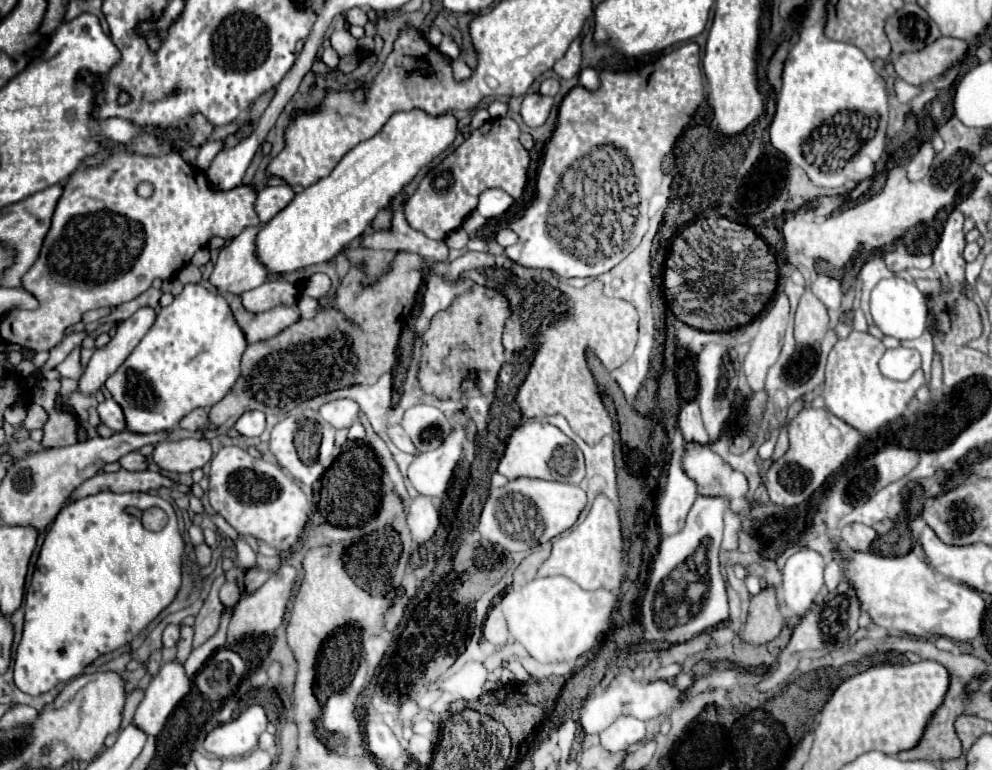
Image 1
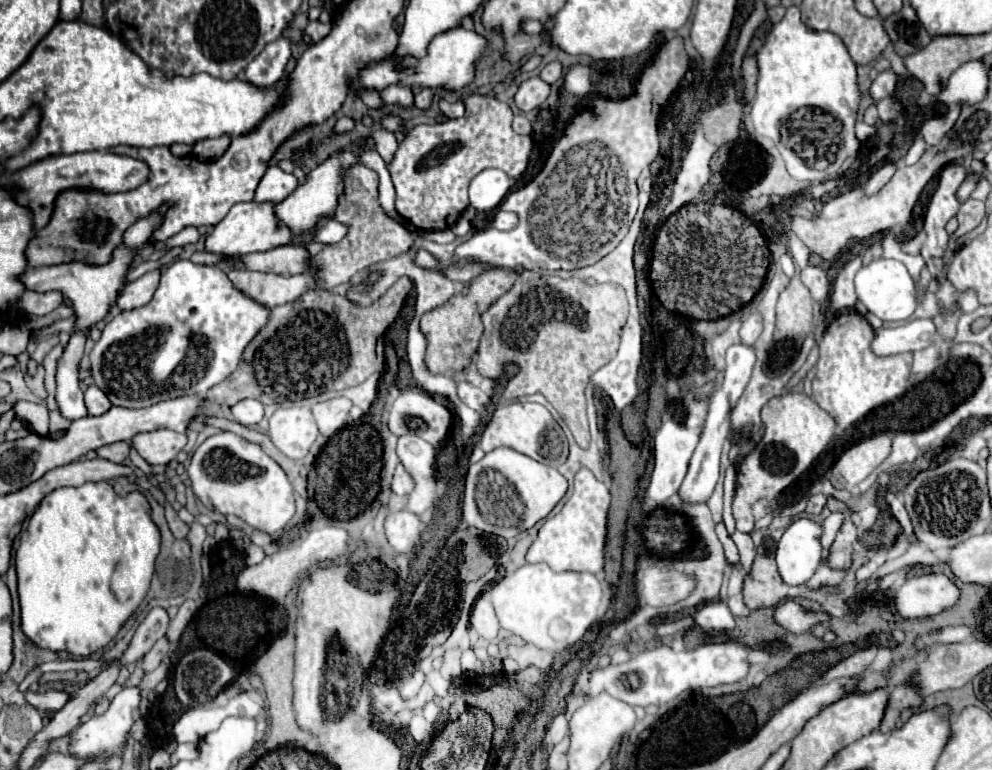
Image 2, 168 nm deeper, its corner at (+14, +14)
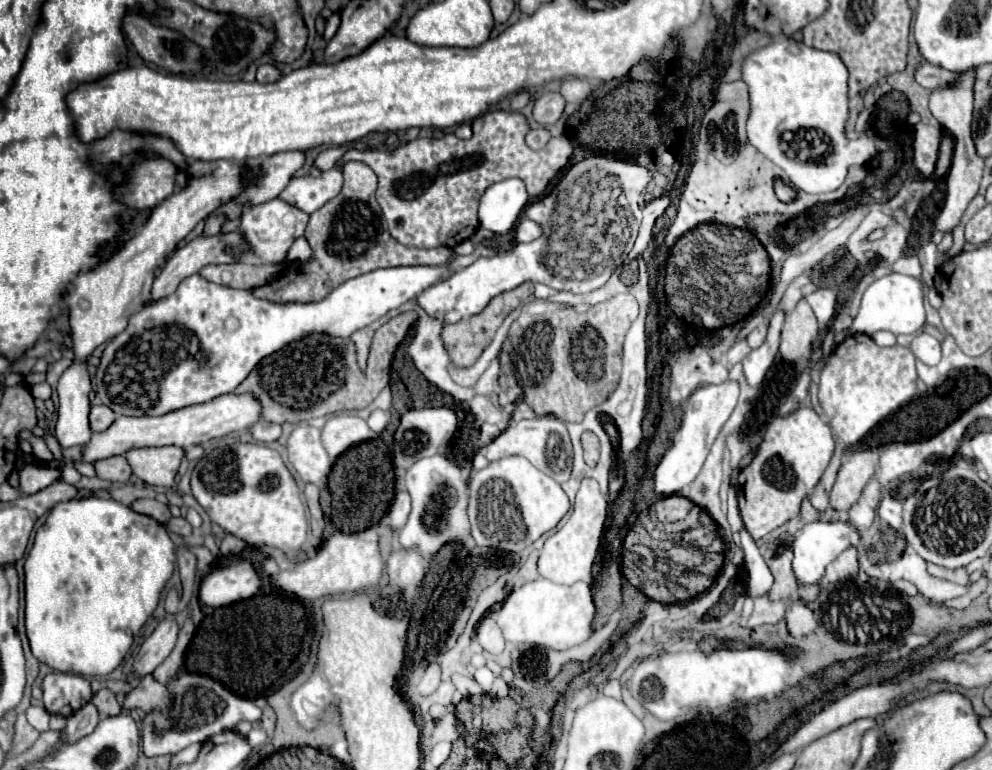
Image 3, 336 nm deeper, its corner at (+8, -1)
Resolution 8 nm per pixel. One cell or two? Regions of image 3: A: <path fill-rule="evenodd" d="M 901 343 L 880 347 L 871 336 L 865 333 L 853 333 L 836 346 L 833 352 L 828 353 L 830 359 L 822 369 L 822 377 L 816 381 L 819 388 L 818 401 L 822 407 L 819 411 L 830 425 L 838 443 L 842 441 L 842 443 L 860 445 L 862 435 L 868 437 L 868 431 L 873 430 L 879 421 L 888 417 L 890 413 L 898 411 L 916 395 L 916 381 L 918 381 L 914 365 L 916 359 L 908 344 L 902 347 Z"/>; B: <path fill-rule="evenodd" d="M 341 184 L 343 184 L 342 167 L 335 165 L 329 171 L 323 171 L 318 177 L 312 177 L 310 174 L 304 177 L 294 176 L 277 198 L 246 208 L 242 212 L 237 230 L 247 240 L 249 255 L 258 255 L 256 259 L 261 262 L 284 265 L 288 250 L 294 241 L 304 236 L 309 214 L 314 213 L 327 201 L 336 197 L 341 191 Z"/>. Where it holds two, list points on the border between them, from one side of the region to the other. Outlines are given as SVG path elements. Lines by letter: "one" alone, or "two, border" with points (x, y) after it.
A: one
B: two, border (277, 198), (293, 206), (308, 214)

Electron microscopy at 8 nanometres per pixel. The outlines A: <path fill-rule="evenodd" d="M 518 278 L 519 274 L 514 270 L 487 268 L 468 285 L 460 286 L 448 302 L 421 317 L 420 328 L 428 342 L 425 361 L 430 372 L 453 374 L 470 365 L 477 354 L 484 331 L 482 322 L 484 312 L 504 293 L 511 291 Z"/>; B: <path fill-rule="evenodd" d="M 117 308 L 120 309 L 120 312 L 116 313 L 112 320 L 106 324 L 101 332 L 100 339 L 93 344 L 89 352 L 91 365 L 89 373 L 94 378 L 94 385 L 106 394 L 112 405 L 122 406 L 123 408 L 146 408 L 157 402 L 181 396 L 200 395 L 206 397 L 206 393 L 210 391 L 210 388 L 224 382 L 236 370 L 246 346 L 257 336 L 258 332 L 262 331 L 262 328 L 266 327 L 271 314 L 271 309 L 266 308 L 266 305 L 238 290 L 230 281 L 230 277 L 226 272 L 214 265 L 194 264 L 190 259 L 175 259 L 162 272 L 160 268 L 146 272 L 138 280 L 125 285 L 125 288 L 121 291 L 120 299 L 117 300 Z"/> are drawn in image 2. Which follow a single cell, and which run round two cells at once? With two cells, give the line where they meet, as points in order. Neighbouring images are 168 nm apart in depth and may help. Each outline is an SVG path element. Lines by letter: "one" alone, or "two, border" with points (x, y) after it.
A: one
B: two, border (162, 272), (157, 288), (146, 303), (120, 311)

